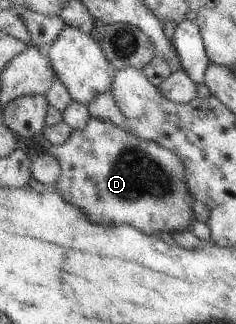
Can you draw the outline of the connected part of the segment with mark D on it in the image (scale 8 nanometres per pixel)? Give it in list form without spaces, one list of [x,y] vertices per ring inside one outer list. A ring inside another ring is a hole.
[[[90,116],[84,130],[73,129],[66,142],[61,145],[50,145],[48,153],[59,161],[59,166],[62,168],[59,181],[53,188],[66,202],[78,206],[78,209],[82,210],[94,224],[100,226],[128,224],[140,232],[155,235],[160,232],[190,231],[192,224],[197,222],[192,212],[195,200],[186,186],[182,160],[164,146],[136,138],[125,126],[116,126],[110,120],[100,120]]]

